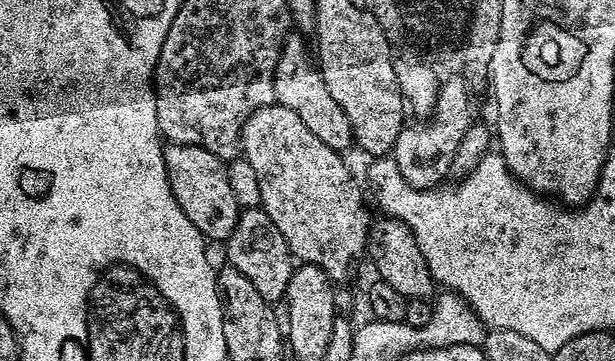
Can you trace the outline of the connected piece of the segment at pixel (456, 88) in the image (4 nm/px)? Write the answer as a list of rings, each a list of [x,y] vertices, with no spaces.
[[[455,75],[441,84],[436,105],[430,116],[421,125],[409,124],[394,143],[390,156],[398,163],[402,179],[415,189],[434,189],[449,180],[454,153],[458,150],[463,135],[477,116],[476,105],[472,102],[473,90],[463,76]]]

